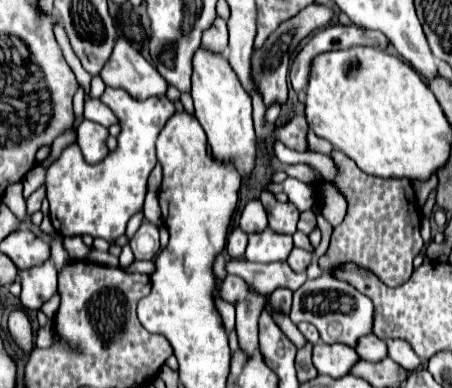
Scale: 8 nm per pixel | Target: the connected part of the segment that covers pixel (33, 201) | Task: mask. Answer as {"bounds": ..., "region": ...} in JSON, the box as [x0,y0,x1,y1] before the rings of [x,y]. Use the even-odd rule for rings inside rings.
{"bounds":[26,186,46,214],"region":[[[42,186],[40,190],[36,190],[34,194],[28,196],[28,200],[26,200],[26,212],[28,212],[28,214],[38,212],[38,210],[40,210],[40,204],[42,204],[44,198],[46,198],[46,188]]]}

